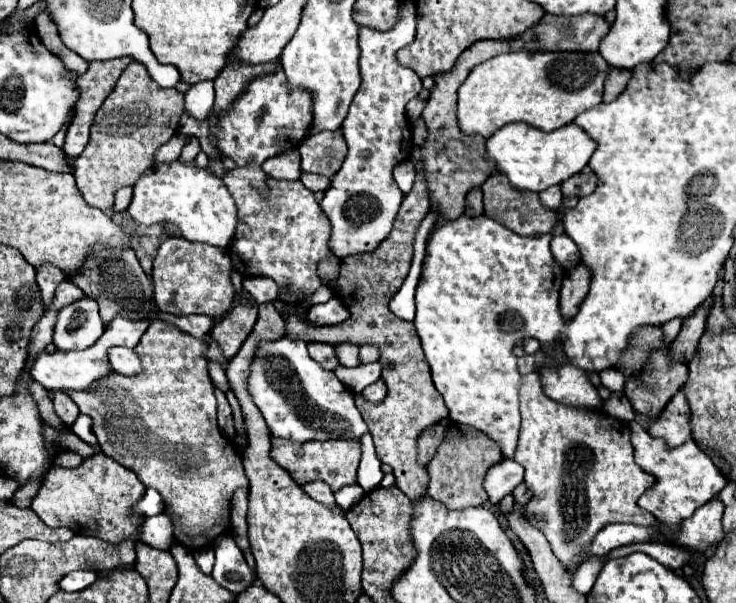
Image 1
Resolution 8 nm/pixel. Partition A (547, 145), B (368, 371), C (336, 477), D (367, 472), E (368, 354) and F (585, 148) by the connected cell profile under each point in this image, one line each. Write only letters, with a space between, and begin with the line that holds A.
A F
B
C
D
E

